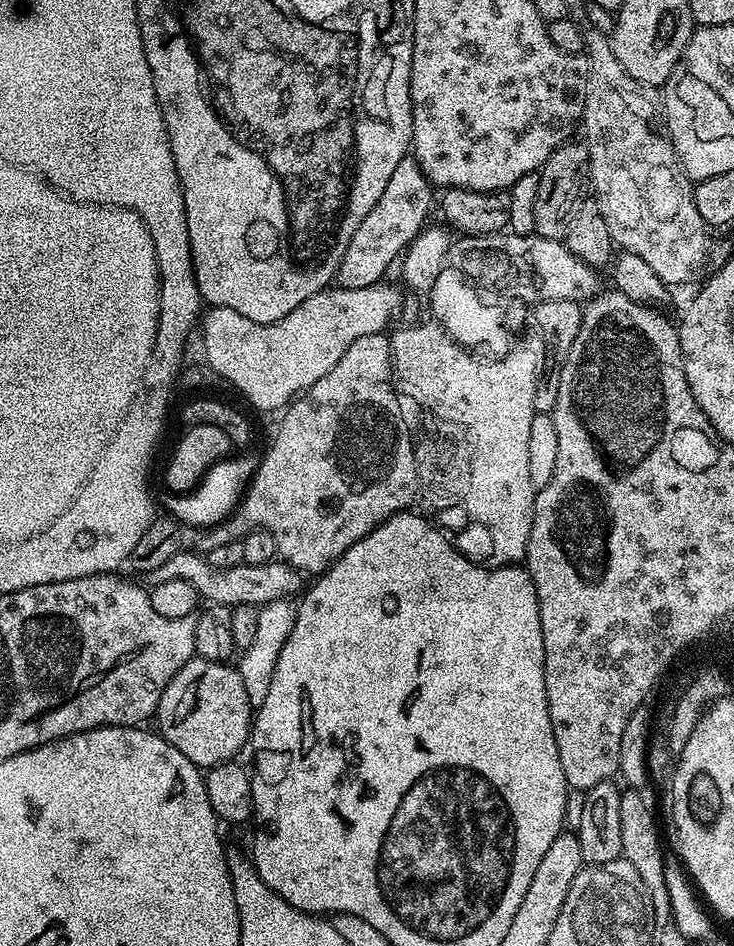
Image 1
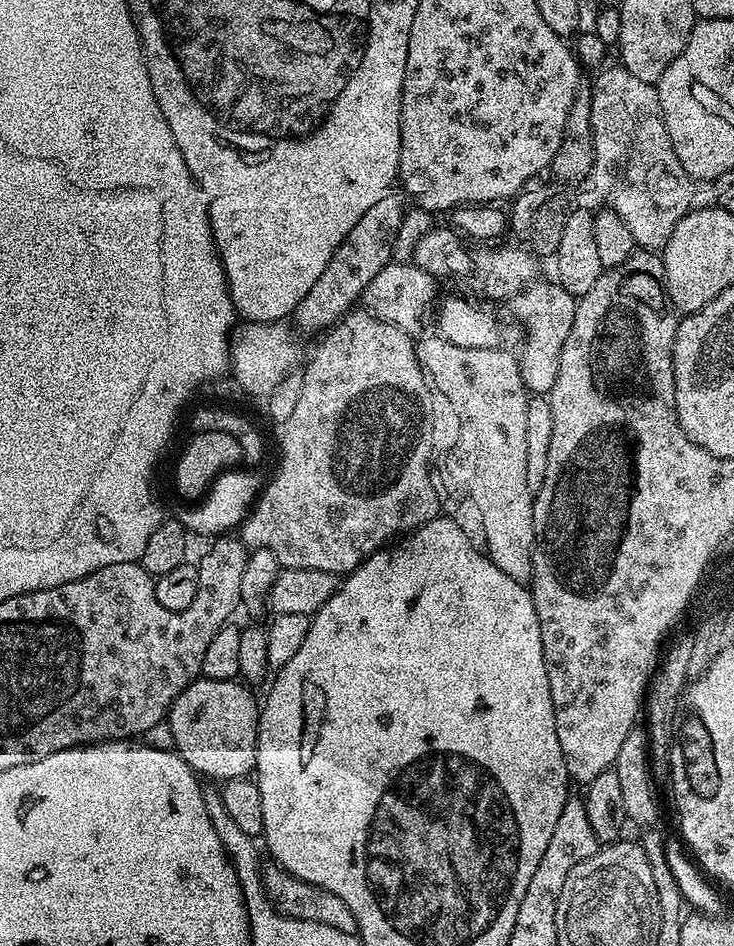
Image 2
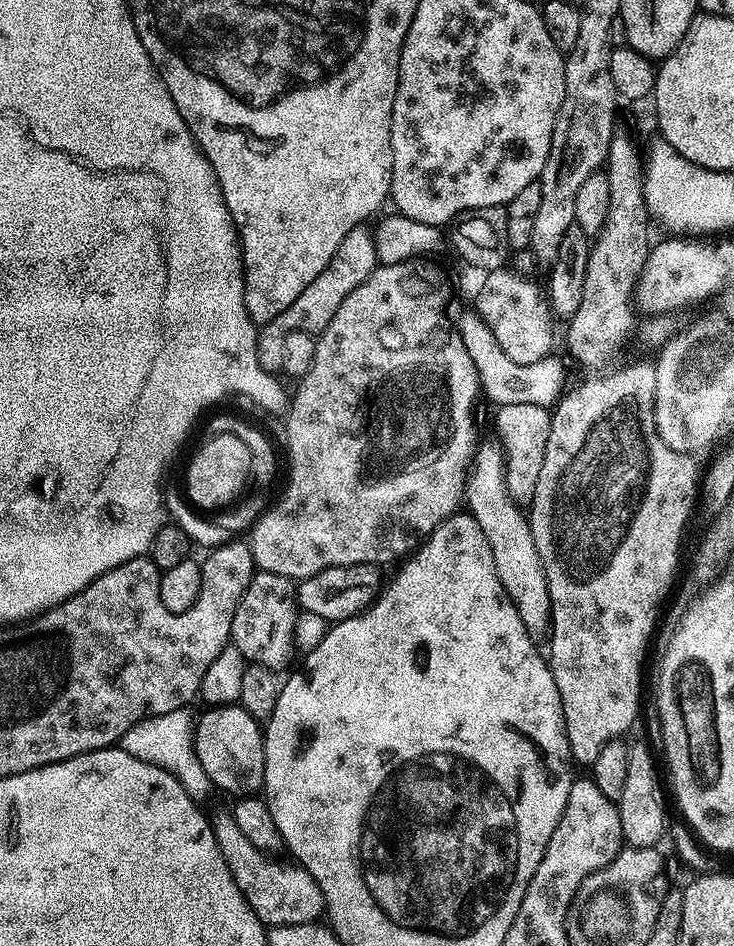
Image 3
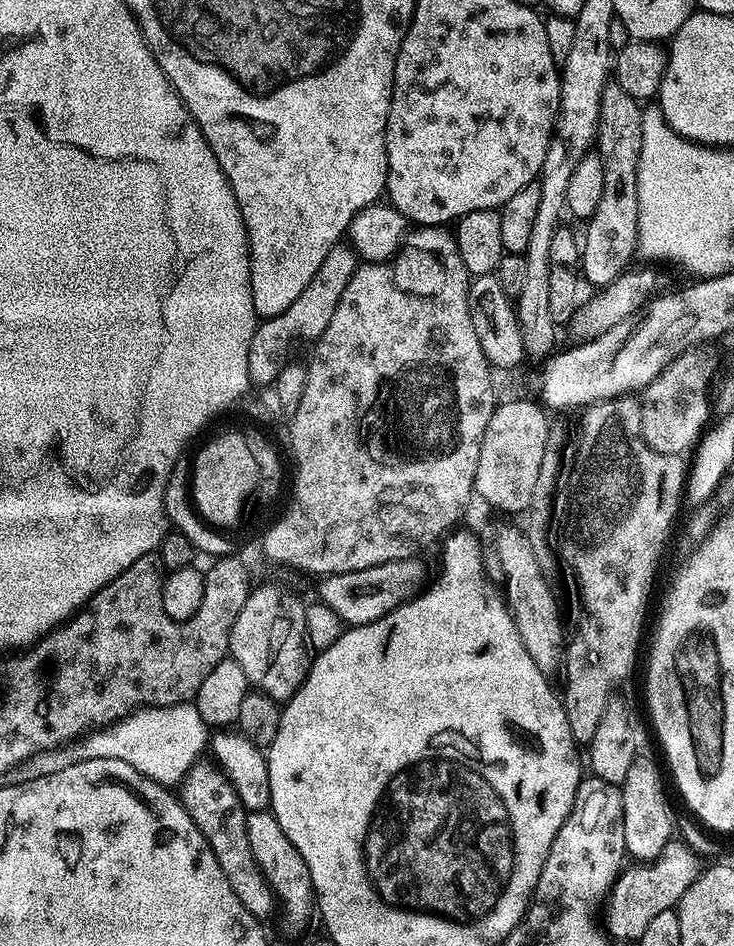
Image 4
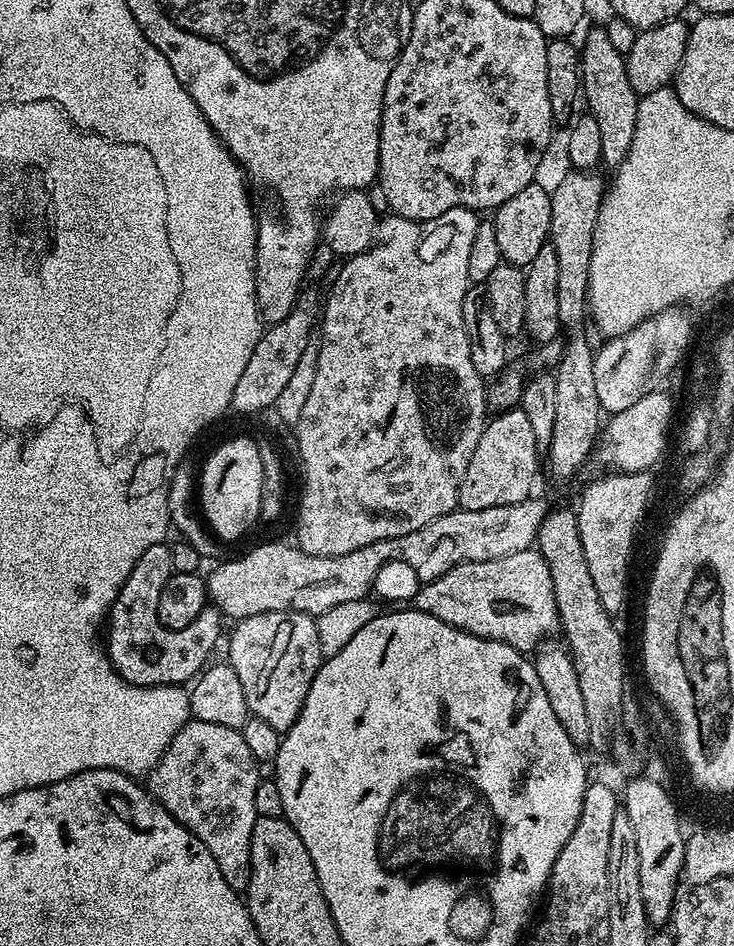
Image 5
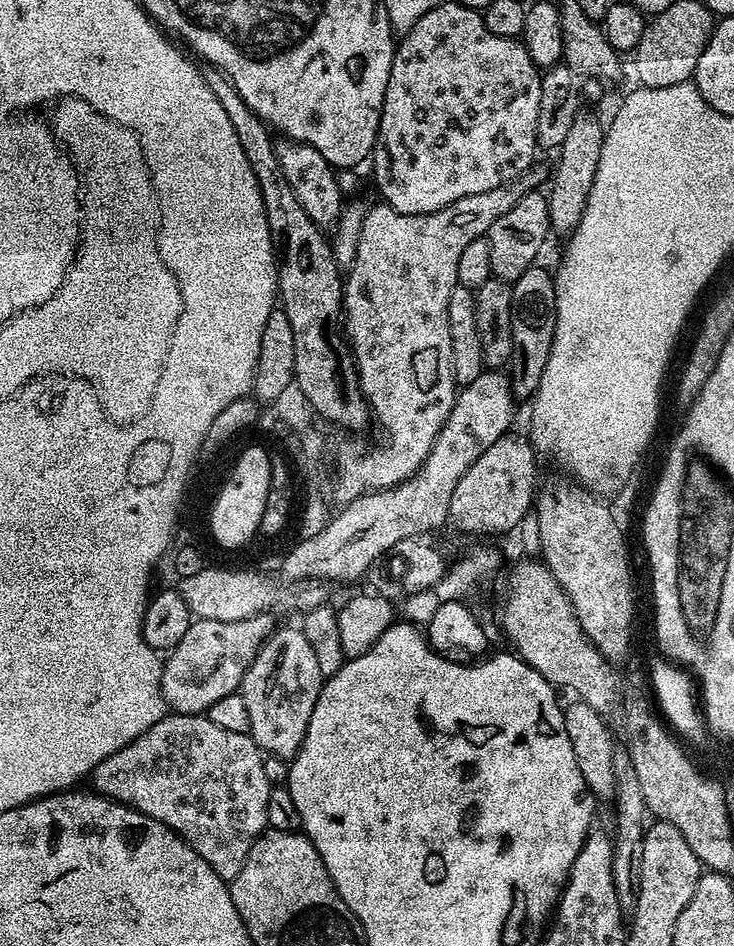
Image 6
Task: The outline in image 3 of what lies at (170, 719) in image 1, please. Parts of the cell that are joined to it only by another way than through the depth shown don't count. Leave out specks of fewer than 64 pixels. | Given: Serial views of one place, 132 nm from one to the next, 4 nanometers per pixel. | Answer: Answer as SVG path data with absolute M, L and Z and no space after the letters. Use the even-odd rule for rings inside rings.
M239 703L212 706L204 711L208 712L195 717L194 739L196 757L198 762L202 762L202 770L206 770L210 782L217 789L229 792L232 798L259 793L264 787L264 733L261 721L254 719Z

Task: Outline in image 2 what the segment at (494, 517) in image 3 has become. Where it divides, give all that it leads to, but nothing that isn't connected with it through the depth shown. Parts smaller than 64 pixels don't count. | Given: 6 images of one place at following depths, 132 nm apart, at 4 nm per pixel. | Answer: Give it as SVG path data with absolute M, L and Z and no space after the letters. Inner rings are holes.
M433 334L416 344L416 357L427 377L432 378L437 388L435 391L445 401L455 404L459 412L464 412L464 416L472 420L476 436L480 436L480 480L476 480L476 504L483 513L480 528L484 533L486 555L498 570L502 570L502 574L510 574L510 578L527 585L532 578L534 546L534 494L530 486L526 486L526 410L530 393L522 382L517 353L507 352L504 348L468 349Z

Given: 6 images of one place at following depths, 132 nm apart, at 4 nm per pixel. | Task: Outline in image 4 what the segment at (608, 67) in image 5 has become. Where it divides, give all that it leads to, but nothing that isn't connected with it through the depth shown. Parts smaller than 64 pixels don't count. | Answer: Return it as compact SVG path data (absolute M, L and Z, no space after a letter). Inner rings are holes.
M609 82L602 90L600 102L600 125L596 128L595 147L602 158L604 177L602 178L602 199L598 202L598 210L587 221L584 236L582 232L582 276L592 286L603 286L623 276L629 267L628 262L638 248L640 233L640 207L638 206L638 162L642 154L642 111L641 101L636 100L622 86Z

